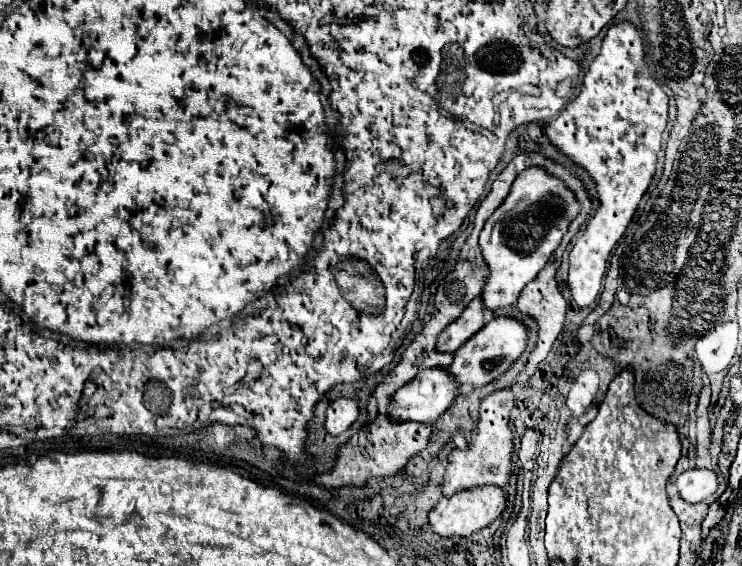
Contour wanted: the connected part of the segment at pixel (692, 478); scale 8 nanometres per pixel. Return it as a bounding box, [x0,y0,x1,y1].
[676,469,718,503]

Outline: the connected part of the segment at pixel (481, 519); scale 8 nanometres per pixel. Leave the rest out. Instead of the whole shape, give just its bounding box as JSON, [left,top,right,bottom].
[430,487,506,539]

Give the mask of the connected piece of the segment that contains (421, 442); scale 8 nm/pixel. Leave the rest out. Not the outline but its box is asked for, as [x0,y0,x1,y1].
[316,411,434,489]

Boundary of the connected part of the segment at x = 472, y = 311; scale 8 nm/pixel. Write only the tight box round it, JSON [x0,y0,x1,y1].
[438,297,486,351]

